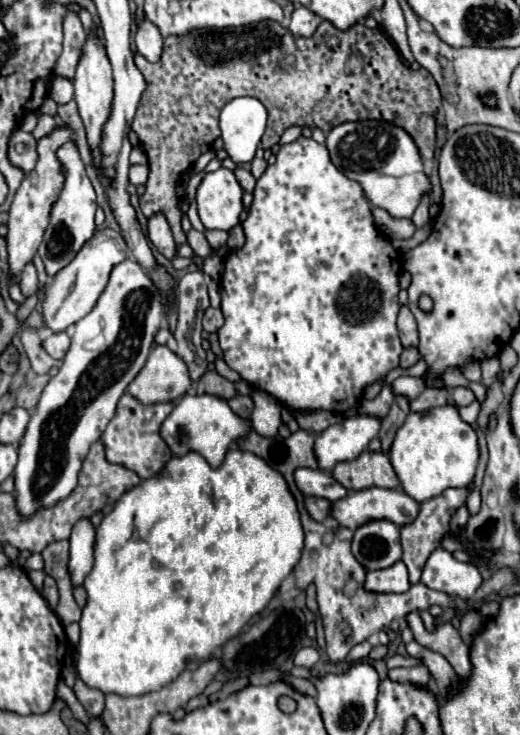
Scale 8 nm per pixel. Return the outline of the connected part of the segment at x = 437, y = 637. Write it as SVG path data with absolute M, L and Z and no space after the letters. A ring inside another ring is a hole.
M410 613L406 617L412 633L414 633L414 639L432 649L432 651L438 651L442 653L450 665L454 667L456 675L466 683L472 675L472 661L470 661L470 647L460 639L460 633L452 627L452 623L442 623L434 633L428 633L426 627L422 625L422 619L418 613Z

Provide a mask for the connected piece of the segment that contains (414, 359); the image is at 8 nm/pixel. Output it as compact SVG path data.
M406 347L404 353L402 353L402 357L400 357L400 367L408 369L408 367L416 365L420 359L422 359L422 355L420 355L418 347Z

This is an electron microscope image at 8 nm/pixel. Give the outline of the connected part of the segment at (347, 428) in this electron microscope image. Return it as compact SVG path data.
M354 415L322 431L316 437L316 457L320 469L332 469L340 461L356 459L378 435L382 419L376 415Z

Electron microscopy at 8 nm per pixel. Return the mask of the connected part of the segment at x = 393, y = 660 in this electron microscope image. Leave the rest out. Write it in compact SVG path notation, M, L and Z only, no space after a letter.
M394 655L387 659L386 665L388 670L397 667L413 667L420 664L420 661L417 658L409 657L404 658L401 655Z

